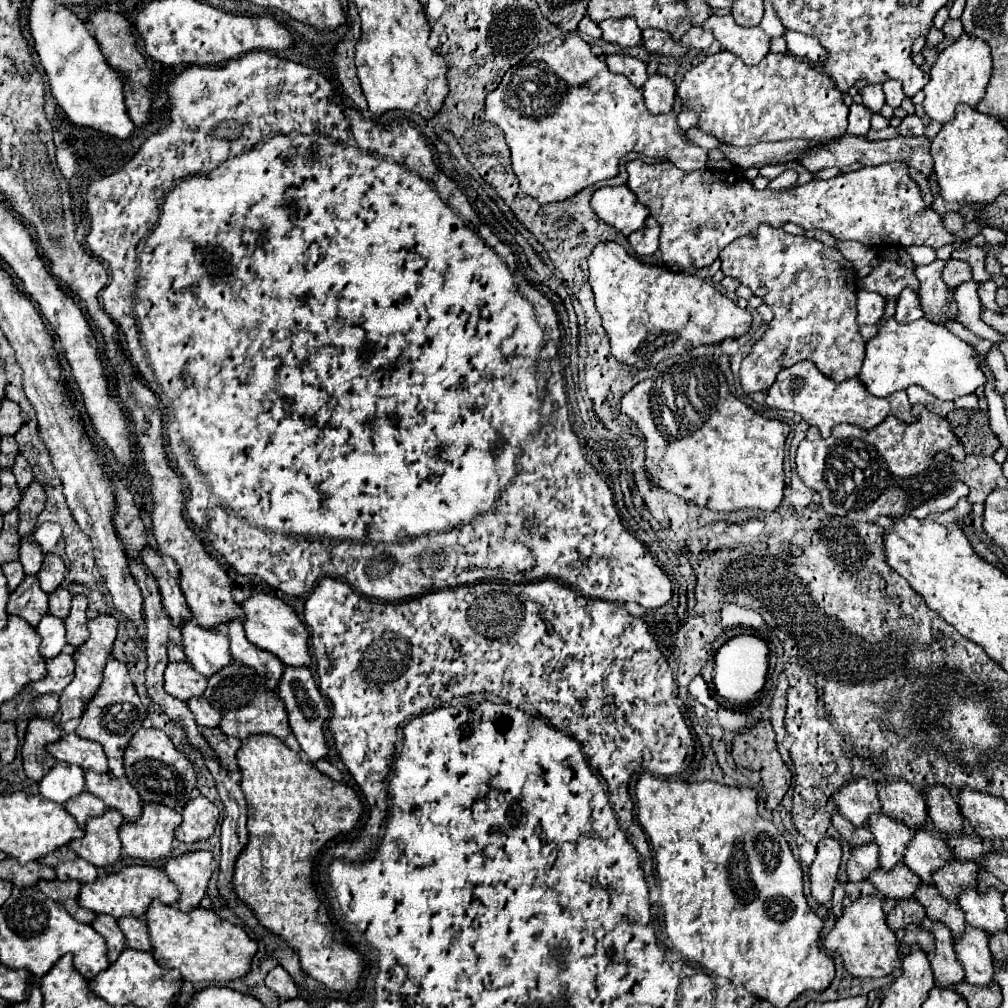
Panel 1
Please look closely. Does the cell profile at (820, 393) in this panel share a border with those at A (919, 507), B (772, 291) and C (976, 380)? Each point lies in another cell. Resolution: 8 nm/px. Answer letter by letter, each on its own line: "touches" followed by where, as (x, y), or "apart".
A: touches (864, 427)
B: touches (815, 367)
C: touches (876, 395)

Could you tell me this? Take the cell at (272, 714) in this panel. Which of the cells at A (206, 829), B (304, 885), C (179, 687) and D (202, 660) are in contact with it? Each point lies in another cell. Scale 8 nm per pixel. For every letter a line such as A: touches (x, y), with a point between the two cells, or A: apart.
A: apart
B: touches (266, 734)
C: touches (206, 687)
D: touches (219, 670)

